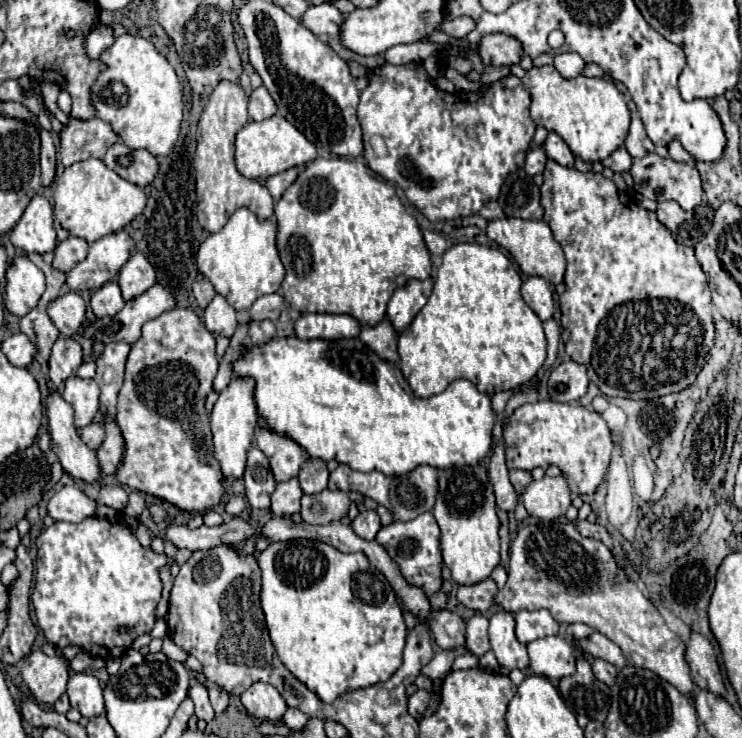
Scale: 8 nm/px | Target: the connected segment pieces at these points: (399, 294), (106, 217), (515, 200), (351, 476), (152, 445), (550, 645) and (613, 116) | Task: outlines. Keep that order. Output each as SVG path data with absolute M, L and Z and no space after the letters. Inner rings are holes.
M430 276L426 280L408 280L404 286L394 290L394 294L388 302L386 316L390 318L392 326L398 332L408 328L412 318L422 310L422 306L426 304L426 300L432 292L432 286L434 286L434 278Z
M96 158L76 162L56 178L54 216L60 226L70 232L70 236L84 238L88 244L110 232L122 230L144 210L144 204L144 188L120 178L114 170L106 168L106 164Z
M516 170L506 176L498 204L504 216L524 218L524 220L540 220L544 208L540 206L540 188L528 178L524 170Z
M340 464L334 472L330 472L330 490L342 490L342 492L360 492L372 500L376 500L380 506L388 508L396 522L408 522L424 512L430 512L434 508L434 500L438 494L438 470L432 466L418 466L412 472L404 476L384 476L382 472L356 472L348 468L346 464Z
M172 308L142 326L140 340L130 348L124 384L118 394L116 424L124 438L124 454L114 476L120 484L166 500L184 512L206 512L224 502L226 484L220 476L220 464L212 456L210 414L206 412L206 396L212 392L216 372L216 340L194 310Z
M546 636L528 644L530 668L534 674L546 676L548 680L560 680L576 672L576 656L568 638Z
M542 66L528 70L522 84L532 98L530 116L534 124L560 134L574 156L584 162L602 162L614 150L624 146L630 128L630 110L614 82L586 76L566 80L554 66Z

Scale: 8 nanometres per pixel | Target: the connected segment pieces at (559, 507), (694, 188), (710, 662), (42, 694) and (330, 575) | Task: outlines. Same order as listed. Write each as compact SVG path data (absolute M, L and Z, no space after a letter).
M544 476L542 480L532 480L520 496L520 502L528 510L530 516L554 520L566 514L570 502L570 490L564 476L550 478Z
M648 154L644 158L634 158L634 164L630 168L630 174L634 178L634 190L654 202L664 202L664 200L674 200L678 202L684 210L694 210L702 202L702 180L696 168L690 164L674 162L672 158L660 158L656 154Z
M692 634L690 640L686 642L686 648L688 648L686 660L690 664L692 680L696 682L696 686L706 688L716 696L726 698L726 688L722 682L720 666L716 662L716 654L714 654L710 642L700 634Z
M36 650L22 668L22 680L38 704L54 704L66 692L68 662L62 656L50 658Z
M288 540L288 542L272 542L268 544L268 548L258 556L258 566L262 570L262 592L260 592L260 602L262 602L262 610L266 616L266 626L270 630L270 638L272 644L278 652L280 662L302 682L306 684L308 690L312 690L322 702L334 702L338 696L350 692L350 690L358 690L358 688L366 688L366 686L374 686L378 682L386 682L402 664L402 650L404 650L404 642L406 642L406 624L404 624L404 616L402 610L396 602L396 594L392 590L392 586L388 584L388 580L384 578L382 572L378 572L376 568L370 566L368 558L362 552L354 552L354 554L344 554L340 550L336 550L330 544L324 542L314 542L314 540Z

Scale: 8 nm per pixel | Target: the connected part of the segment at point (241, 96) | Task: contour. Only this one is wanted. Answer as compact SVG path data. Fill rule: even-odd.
M220 82L210 96L208 106L204 108L198 134L196 134L196 152L194 152L194 174L196 174L196 218L206 232L218 232L226 220L234 214L236 208L252 210L258 220L270 220L274 214L272 196L264 180L244 178L234 164L234 136L240 128L248 124L248 96L240 84Z

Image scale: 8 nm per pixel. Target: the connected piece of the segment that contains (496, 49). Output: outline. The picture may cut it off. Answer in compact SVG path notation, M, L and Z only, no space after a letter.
M496 32L496 34L488 34L480 40L478 54L484 60L484 64L488 64L488 66L512 66L512 64L520 62L524 52L516 38Z

